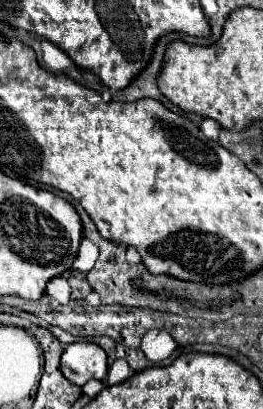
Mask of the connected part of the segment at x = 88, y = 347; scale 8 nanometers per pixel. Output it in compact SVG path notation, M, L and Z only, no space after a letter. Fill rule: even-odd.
M73 343L67 345L61 357L61 371L65 379L83 387L89 379L105 379L107 355L95 343Z

